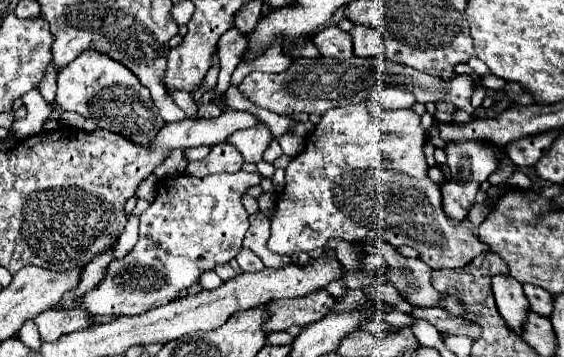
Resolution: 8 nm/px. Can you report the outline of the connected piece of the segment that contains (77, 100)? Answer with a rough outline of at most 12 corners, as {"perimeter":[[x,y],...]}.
{"perimeter":[[95,50],[59,72],[55,104],[139,146],[165,126],[149,90]]}

